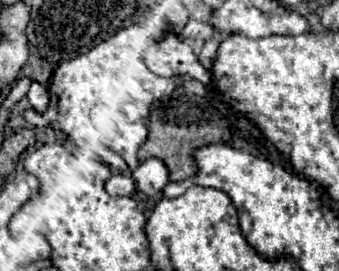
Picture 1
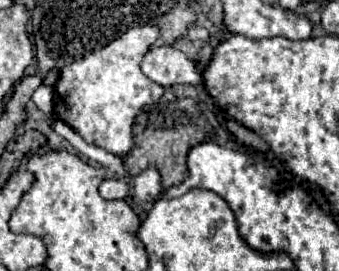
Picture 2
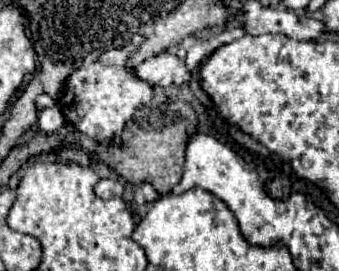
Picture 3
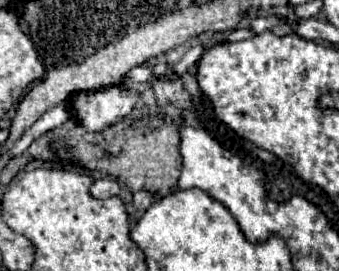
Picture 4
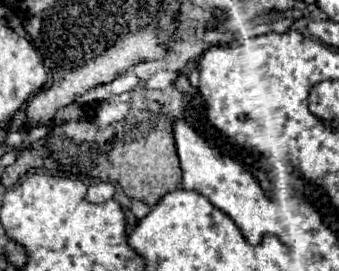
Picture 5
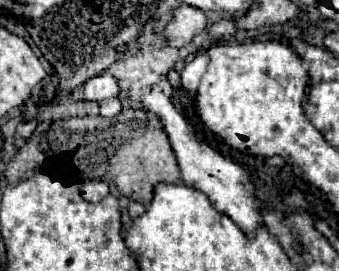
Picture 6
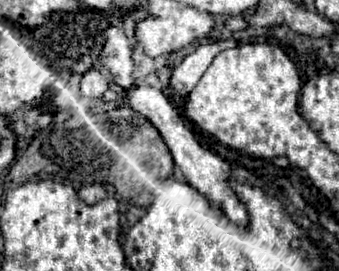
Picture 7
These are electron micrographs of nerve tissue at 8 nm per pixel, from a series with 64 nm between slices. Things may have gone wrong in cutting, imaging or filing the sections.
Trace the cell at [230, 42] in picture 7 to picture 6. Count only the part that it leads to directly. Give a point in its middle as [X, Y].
[190, 77]

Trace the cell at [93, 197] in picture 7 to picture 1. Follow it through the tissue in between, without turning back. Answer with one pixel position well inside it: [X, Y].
[118, 187]

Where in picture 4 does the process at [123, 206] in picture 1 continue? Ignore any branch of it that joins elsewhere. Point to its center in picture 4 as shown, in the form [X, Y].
[82, 245]

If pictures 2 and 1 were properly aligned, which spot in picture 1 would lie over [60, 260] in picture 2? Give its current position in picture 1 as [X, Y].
[63, 257]

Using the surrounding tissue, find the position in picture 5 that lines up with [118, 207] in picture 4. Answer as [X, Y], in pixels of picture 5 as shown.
[119, 210]

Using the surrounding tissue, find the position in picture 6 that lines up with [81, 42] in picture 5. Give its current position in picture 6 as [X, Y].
[80, 39]

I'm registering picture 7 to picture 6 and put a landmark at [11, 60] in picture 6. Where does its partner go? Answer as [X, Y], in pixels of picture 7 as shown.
[14, 61]

